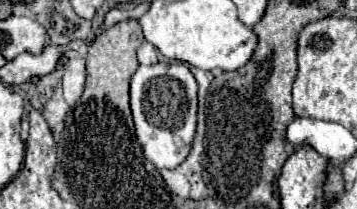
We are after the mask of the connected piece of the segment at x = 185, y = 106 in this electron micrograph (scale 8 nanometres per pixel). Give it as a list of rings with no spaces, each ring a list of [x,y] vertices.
[[[185,63],[139,65],[131,79],[131,111],[137,141],[157,169],[175,169],[185,161],[197,125],[197,83]]]

